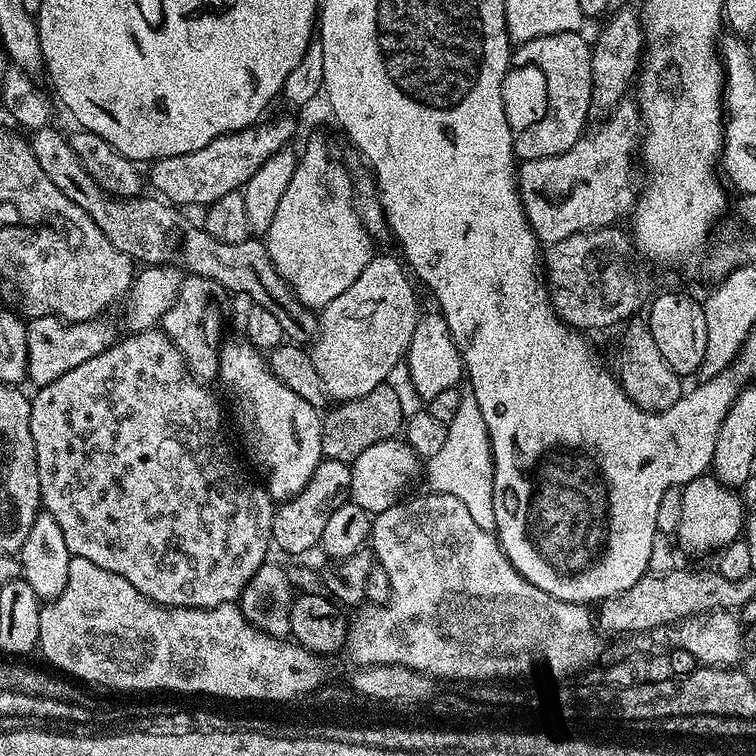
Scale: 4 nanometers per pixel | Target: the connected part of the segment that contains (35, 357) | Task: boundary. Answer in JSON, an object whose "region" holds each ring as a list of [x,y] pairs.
{"region":[[[33,316],[26,324],[26,350],[28,351],[27,383],[36,388],[45,388],[54,378],[62,378],[66,370],[98,358],[118,339],[118,333],[108,318],[97,318],[86,322],[62,322],[59,316]]]}

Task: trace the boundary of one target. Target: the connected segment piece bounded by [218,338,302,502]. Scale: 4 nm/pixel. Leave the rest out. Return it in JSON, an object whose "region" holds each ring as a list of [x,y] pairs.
{"region":[[[225,339],[219,345],[220,374],[219,383],[224,383],[236,395],[236,404],[240,407],[240,416],[236,424],[240,427],[240,440],[248,451],[248,456],[264,471],[263,483],[271,494],[273,501],[283,502],[292,499],[302,487],[302,472],[300,476],[300,428],[296,425],[296,415],[302,409],[302,402],[290,386],[286,386],[274,373],[268,369],[268,361],[262,355],[261,349],[249,344],[247,339]]]}

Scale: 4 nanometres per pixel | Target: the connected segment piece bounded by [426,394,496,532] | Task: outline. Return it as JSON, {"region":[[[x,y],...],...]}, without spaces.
{"region":[[[471,394],[462,395],[462,406],[458,406],[458,414],[447,424],[446,442],[438,454],[427,457],[427,487],[434,492],[454,494],[458,502],[470,510],[474,522],[482,526],[482,530],[492,532],[494,522],[494,470],[492,469],[492,447],[486,430],[486,422],[482,418],[482,410]]]}

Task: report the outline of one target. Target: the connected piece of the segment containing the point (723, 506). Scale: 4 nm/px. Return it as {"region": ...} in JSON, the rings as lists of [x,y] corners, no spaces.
{"region":[[[705,474],[683,485],[682,522],[678,522],[675,539],[688,552],[712,552],[741,539],[746,519],[746,500],[733,485],[715,474]]]}

